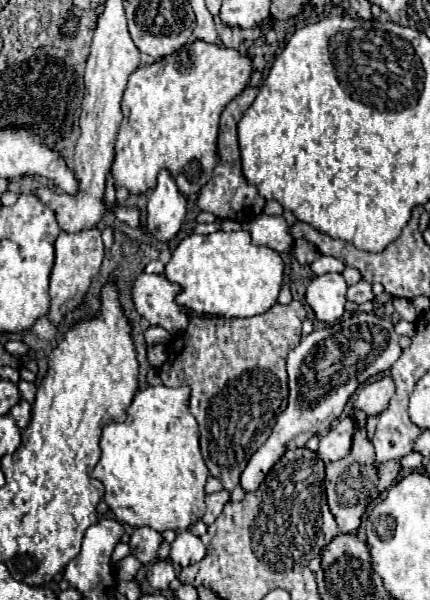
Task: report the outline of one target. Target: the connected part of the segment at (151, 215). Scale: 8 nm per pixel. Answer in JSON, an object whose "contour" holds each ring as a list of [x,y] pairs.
{"contour":[[[162,170],[158,174],[158,184],[148,196],[146,206],[146,228],[152,236],[162,242],[170,242],[186,216],[186,200],[178,192],[170,172]]]}

